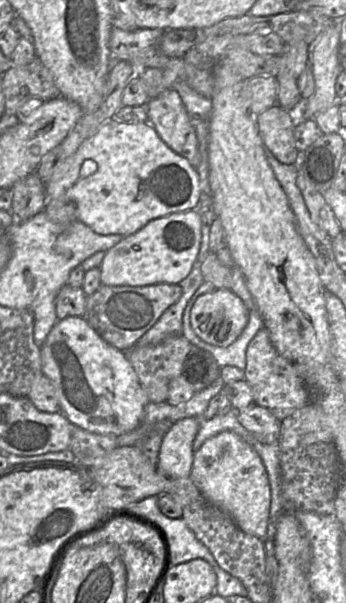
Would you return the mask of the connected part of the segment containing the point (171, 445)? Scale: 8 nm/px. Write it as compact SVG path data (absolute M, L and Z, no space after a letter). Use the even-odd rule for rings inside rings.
M184 418L172 424L163 437L158 467L165 474L182 478L189 477L193 464L193 442L198 433L200 420Z

